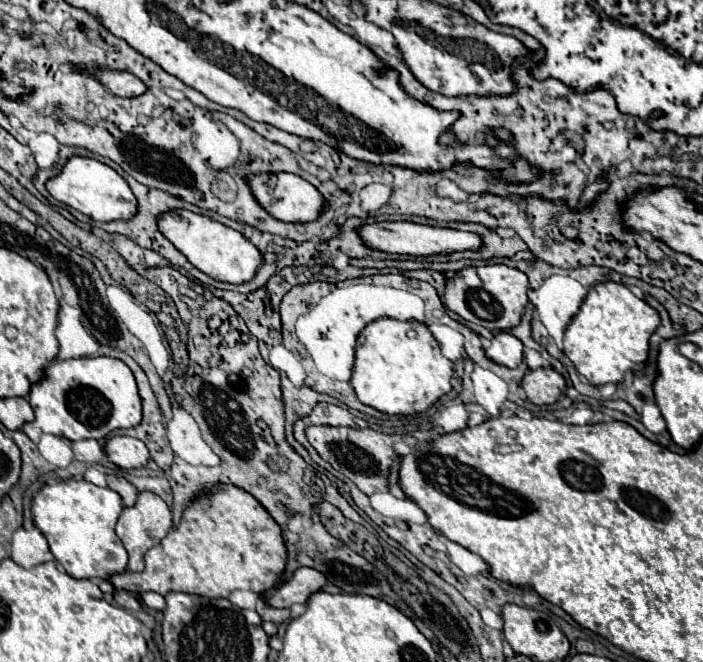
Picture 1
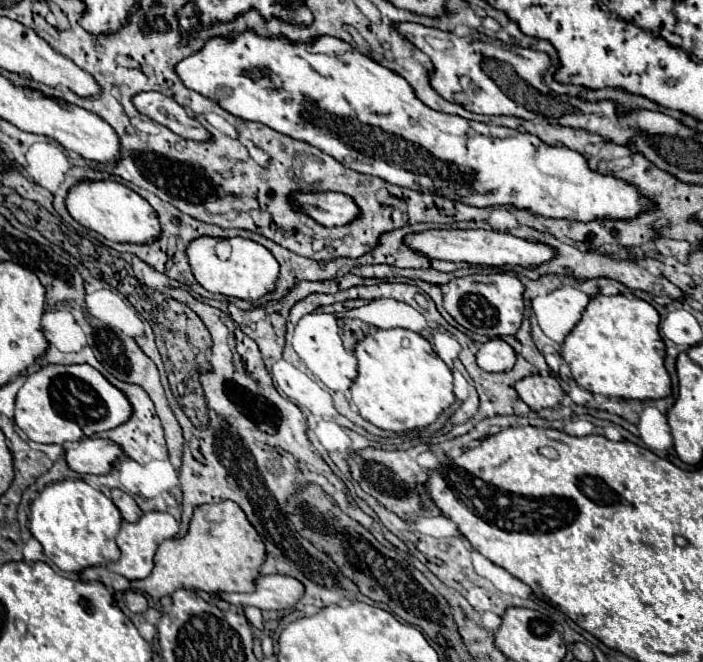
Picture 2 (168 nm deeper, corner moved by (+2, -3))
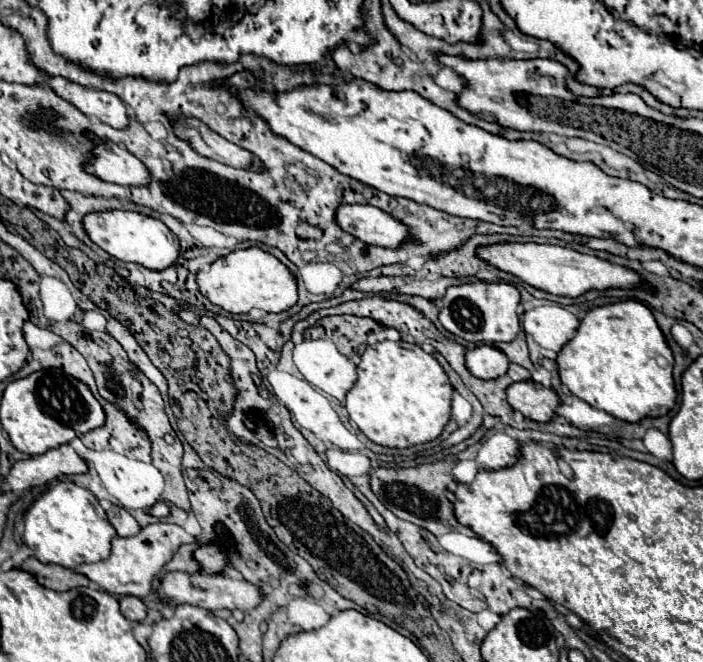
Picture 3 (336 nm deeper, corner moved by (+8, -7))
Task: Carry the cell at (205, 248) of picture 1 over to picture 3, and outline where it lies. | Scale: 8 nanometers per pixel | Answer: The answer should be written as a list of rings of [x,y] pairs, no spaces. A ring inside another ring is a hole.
[[[257,246],[233,250],[227,256],[217,258],[213,266],[197,272],[197,284],[205,298],[233,314],[249,312],[251,308],[265,312],[283,312],[297,302],[297,284],[293,274],[273,254]]]

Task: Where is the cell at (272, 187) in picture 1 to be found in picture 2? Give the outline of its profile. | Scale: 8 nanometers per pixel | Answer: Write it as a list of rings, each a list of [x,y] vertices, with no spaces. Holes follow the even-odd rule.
[[[311,192],[295,196],[305,214],[323,226],[345,226],[361,216],[361,210],[347,194],[339,192]]]

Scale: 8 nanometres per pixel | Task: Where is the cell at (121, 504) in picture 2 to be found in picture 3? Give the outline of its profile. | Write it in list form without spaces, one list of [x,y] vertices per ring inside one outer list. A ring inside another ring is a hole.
[[[111,506],[107,510],[107,516],[109,516],[109,522],[115,526],[119,536],[133,536],[135,532],[141,530],[137,520],[125,508],[121,508],[121,506]]]

